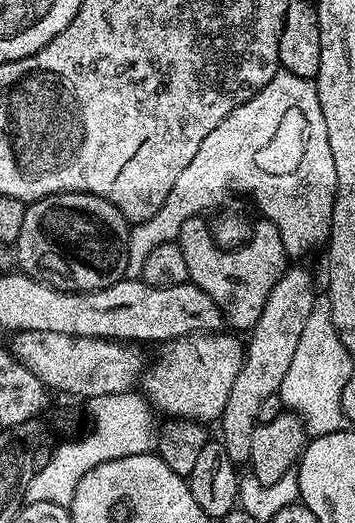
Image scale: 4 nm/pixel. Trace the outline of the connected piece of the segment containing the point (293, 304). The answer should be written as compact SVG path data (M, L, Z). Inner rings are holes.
M299 263L283 270L276 285L265 299L265 307L257 323L249 331L251 342L247 341L243 354L243 365L233 381L228 401L224 403L219 423L222 424L221 439L226 453L236 465L246 464L251 458L252 431L258 424L258 407L269 395L278 393L285 373L290 369L293 355L301 333L312 320L311 312L315 309L315 277ZM295 265L295 266L293 266Z

